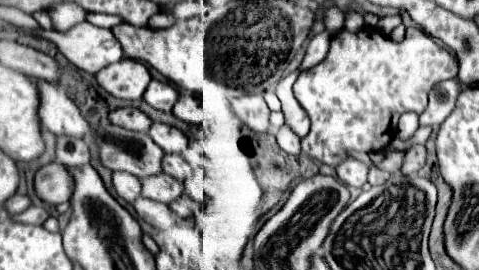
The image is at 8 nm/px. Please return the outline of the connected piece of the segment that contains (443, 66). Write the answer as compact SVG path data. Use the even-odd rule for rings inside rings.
M365 26L357 32L349 32L343 28L337 34L333 34L331 48L325 60L309 70L303 70L293 86L297 102L311 118L311 130L301 140L301 150L313 160L319 160L333 168L341 160L347 160L349 152L363 152L363 154L381 152L395 138L399 116L407 110L421 114L427 108L429 90L437 82L455 78L457 74L459 74L457 54L435 44L435 40L429 34L425 34L419 26L409 26L401 42L391 40L389 36L381 34L377 28L371 26Z

